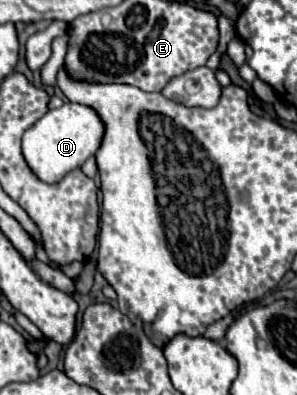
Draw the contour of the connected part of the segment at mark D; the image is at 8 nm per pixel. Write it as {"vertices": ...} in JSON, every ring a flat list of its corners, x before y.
{"vertices":[[65,103,59,109,47,111,33,127,23,135,23,157,31,171,45,183,59,183,67,171,79,169,101,145,103,123,99,115,85,105]]}

